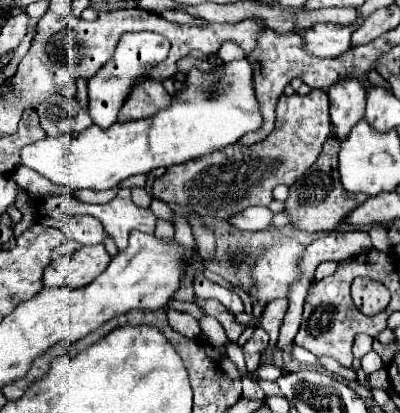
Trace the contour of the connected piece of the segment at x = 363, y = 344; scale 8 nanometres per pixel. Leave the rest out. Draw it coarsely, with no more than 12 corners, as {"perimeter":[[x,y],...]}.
{"perimeter":[[357,335],[353,355],[361,359],[371,351],[373,339],[369,335]]}

